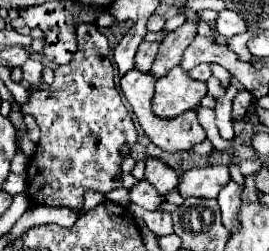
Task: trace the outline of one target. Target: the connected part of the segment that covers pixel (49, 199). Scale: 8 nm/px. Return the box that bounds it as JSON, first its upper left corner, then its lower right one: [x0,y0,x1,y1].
[22,23,138,211]

